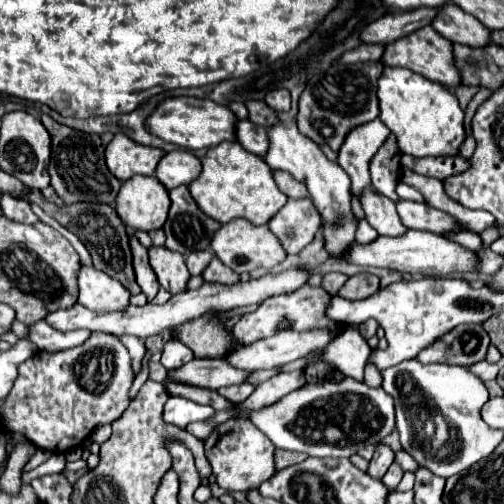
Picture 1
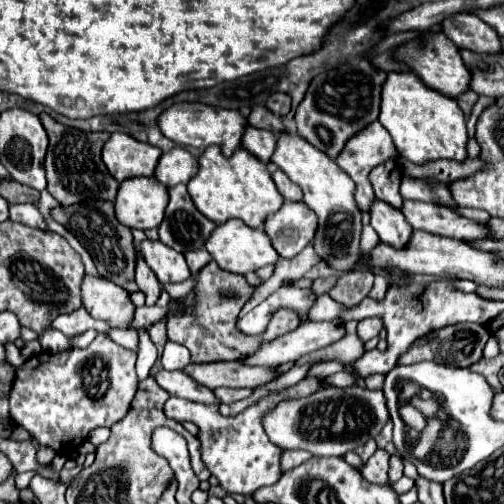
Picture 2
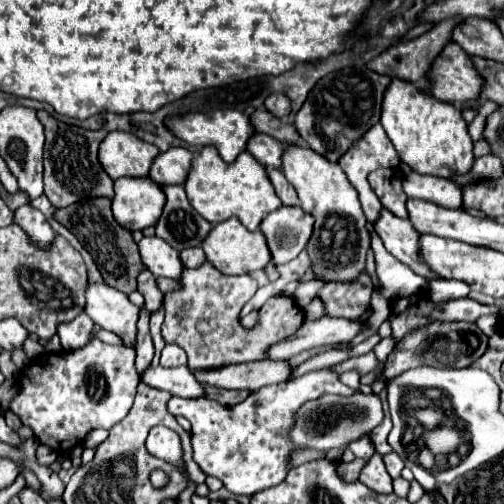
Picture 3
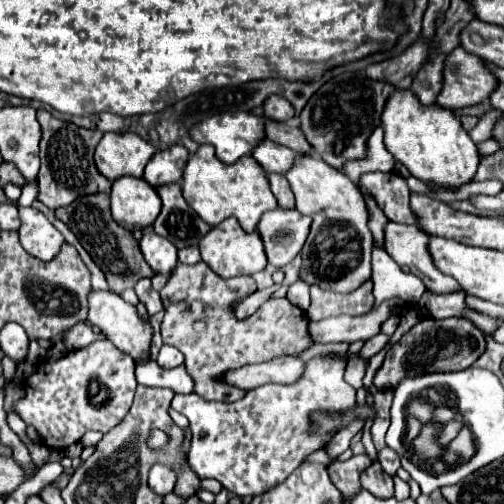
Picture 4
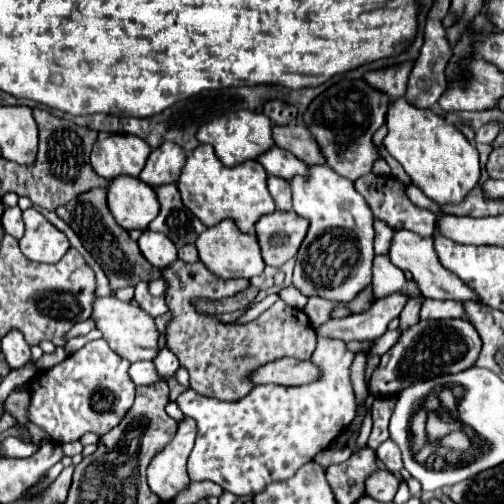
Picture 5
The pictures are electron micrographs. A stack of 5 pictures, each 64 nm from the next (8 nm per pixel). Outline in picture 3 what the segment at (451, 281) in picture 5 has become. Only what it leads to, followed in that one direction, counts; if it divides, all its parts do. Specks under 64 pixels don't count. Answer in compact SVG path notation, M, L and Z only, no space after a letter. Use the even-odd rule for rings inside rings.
M382 208L380 218L374 222L374 232L382 238L386 250L396 256L400 262L408 264L416 274L420 276L436 276L424 264L418 262L416 244L420 238L420 232L414 230L408 218L398 218L390 210Z

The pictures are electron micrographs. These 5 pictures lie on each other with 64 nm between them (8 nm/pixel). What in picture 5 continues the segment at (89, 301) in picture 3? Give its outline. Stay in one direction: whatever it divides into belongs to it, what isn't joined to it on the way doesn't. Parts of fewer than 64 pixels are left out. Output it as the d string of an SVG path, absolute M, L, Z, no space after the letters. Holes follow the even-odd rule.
M96 296L90 318L96 322L96 328L104 334L104 340L108 340L110 348L114 348L114 352L118 352L122 358L126 358L130 362L156 358L158 330L156 330L154 318L148 316L144 310L140 310L132 304L124 304L116 296Z

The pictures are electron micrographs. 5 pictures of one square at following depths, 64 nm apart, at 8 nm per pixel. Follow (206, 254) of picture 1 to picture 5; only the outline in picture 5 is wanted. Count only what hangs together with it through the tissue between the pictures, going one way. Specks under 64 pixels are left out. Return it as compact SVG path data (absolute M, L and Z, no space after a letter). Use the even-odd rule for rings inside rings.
M188 244L188 246L180 248L180 250L178 250L178 258L184 260L184 262L190 262L190 264L194 264L196 260L200 260L200 258L198 258L198 250L196 250L194 244Z

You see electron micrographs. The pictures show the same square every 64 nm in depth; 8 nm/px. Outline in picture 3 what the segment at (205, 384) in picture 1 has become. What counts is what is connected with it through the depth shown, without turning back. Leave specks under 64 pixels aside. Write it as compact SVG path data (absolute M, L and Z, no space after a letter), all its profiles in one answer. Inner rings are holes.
M260 360L260 362L226 364L222 368L210 368L210 370L196 370L194 376L200 384L206 386L256 392L262 386L288 380L290 370L292 368L288 366L288 362Z

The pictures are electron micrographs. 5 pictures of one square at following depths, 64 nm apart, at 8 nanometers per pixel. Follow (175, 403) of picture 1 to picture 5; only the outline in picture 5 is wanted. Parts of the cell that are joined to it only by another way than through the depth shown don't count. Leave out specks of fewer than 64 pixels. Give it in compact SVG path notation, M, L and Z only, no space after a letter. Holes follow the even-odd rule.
M318 338L318 346L314 350L314 366L320 368L320 378L304 384L304 386L278 386L264 384L256 386L250 394L236 402L220 402L216 398L206 398L196 394L192 388L184 390L176 404L184 412L184 416L192 418L198 426L196 444L188 458L188 474L190 480L212 480L220 484L224 490L236 496L254 496L262 492L268 484L290 478L300 466L310 462L318 452L326 450L328 444L340 436L356 414L356 394L350 384L350 364L354 354L344 348L340 340L324 340Z

